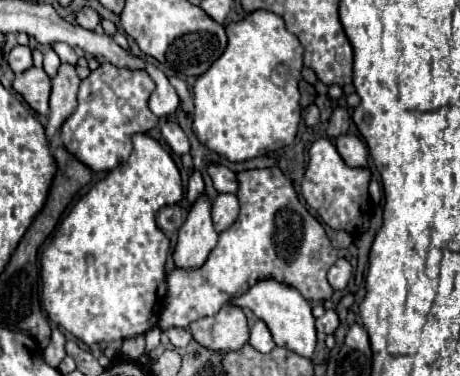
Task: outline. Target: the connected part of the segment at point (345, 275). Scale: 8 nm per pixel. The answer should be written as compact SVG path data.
M337 259L337 263L327 273L327 279L333 289L337 289L337 291L345 289L351 279L351 263L347 259Z

